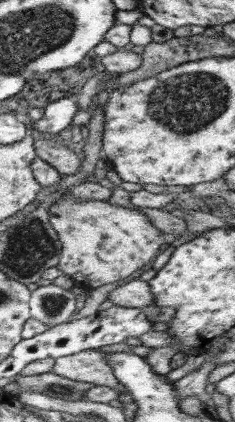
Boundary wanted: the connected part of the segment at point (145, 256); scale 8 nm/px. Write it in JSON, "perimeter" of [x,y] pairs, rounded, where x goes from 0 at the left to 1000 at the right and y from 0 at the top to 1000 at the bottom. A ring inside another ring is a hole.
{"perimeter":[[[268,464],[221,479],[200,505],[213,536],[260,576],[238,633],[306,661],[319,687],[379,687],[532,661],[643,623],[685,585],[723,581],[694,571],[677,543],[570,491]]]}

